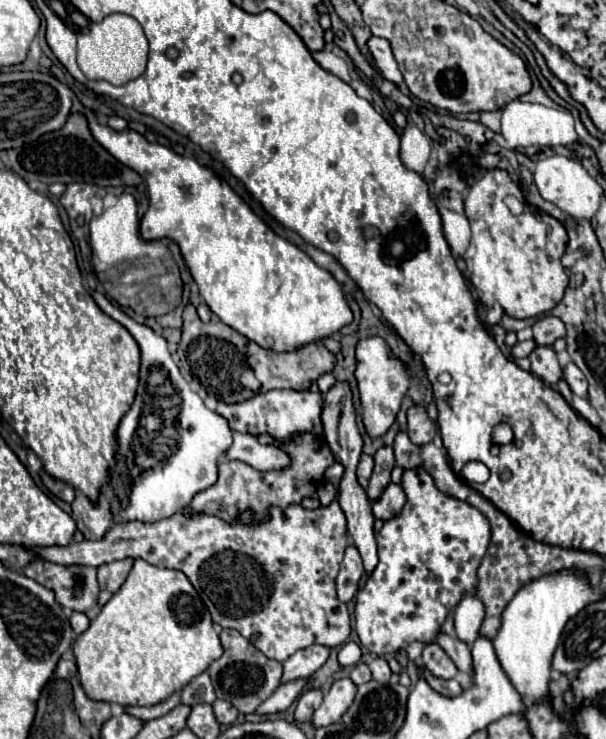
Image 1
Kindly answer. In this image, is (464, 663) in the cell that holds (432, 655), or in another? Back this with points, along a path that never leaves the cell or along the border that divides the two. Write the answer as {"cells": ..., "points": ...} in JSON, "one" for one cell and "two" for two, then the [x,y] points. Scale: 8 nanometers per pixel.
{"cells":"two","points":[[437,642],[448,654],[448,657],[452,659],[460,674]]}

